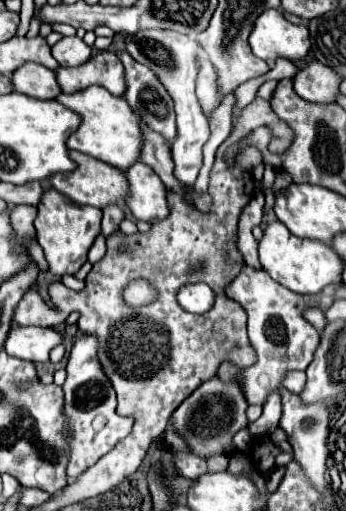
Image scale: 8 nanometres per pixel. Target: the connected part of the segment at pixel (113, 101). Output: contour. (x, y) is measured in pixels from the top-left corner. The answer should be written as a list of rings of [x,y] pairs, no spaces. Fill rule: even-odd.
[[[90,86],[86,90],[80,90],[78,94],[60,94],[56,100],[82,116],[80,128],[68,138],[70,150],[88,154],[96,160],[116,166],[118,170],[128,170],[134,162],[138,162],[144,142],[140,116],[134,114],[134,110],[128,106],[128,102],[122,96],[112,96],[108,90]]]

